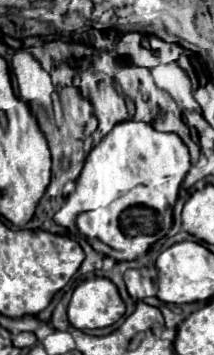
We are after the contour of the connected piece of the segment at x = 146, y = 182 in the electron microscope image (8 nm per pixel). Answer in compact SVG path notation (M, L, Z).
M136 120L120 122L88 154L76 190L54 214L54 222L78 230L96 252L116 262L134 260L168 234L172 208L188 170L188 148L176 134L158 132L150 124Z

